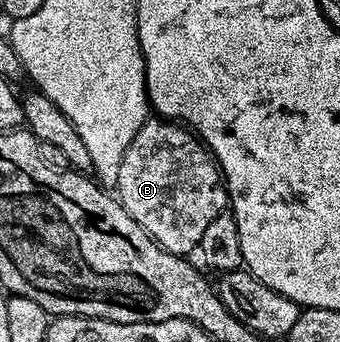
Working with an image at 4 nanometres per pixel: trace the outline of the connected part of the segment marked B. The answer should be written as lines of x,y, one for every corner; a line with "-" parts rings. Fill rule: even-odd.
149,119
143,127
139,127
123,155
123,163
119,163
115,193
127,215
131,215
131,219
135,219
135,223
139,223
139,227
143,227
143,231
159,243
159,247
182,255
189,254
196,247
199,239
203,239
207,223
211,223
215,215
226,212
229,203
221,166
205,148
205,142
184,124
168,119

